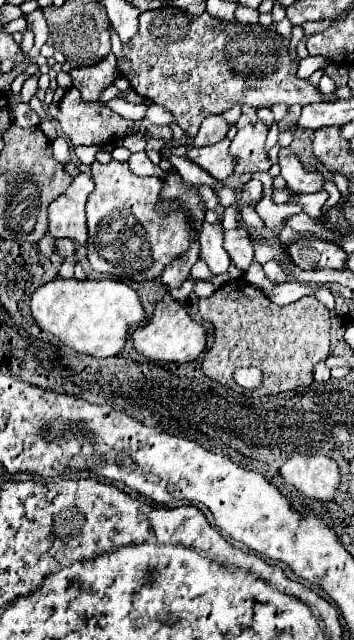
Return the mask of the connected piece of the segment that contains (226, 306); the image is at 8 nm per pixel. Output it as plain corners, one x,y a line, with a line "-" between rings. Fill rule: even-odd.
245,278
229,280
211,296
199,298
199,314
215,328
215,344
203,360
203,372
235,372
241,366
255,366
263,378
279,378
283,390
309,386
315,364
329,356
331,314
315,296
303,296
289,306
273,304
-
289,306
305,306
305,312
289,312

